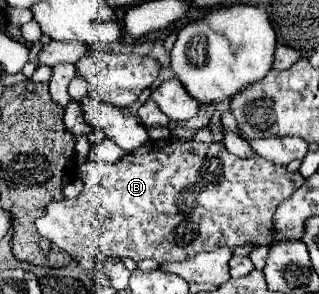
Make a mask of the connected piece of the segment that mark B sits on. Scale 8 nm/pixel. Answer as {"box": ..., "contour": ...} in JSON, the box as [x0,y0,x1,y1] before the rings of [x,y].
{"box":[36,138,300,270],"contour":[[[178,138],[150,140],[116,162],[88,160],[78,168],[78,176],[84,182],[82,194],[48,204],[46,214],[36,220],[36,228],[52,244],[68,252],[82,270],[94,270],[100,256],[126,256],[134,262],[150,258],[164,264],[184,262],[218,246],[268,246],[276,206],[300,186],[296,174],[288,174],[284,166],[260,156],[244,160],[230,154],[222,144],[186,142]]]}

